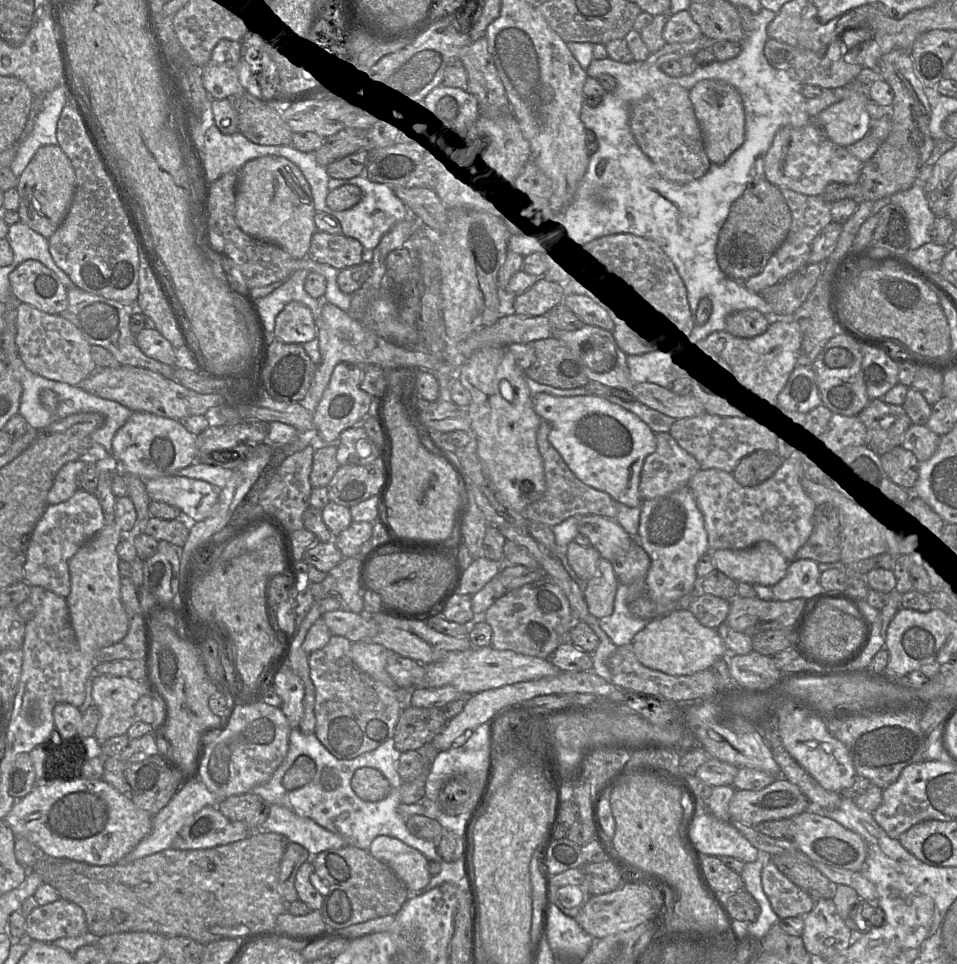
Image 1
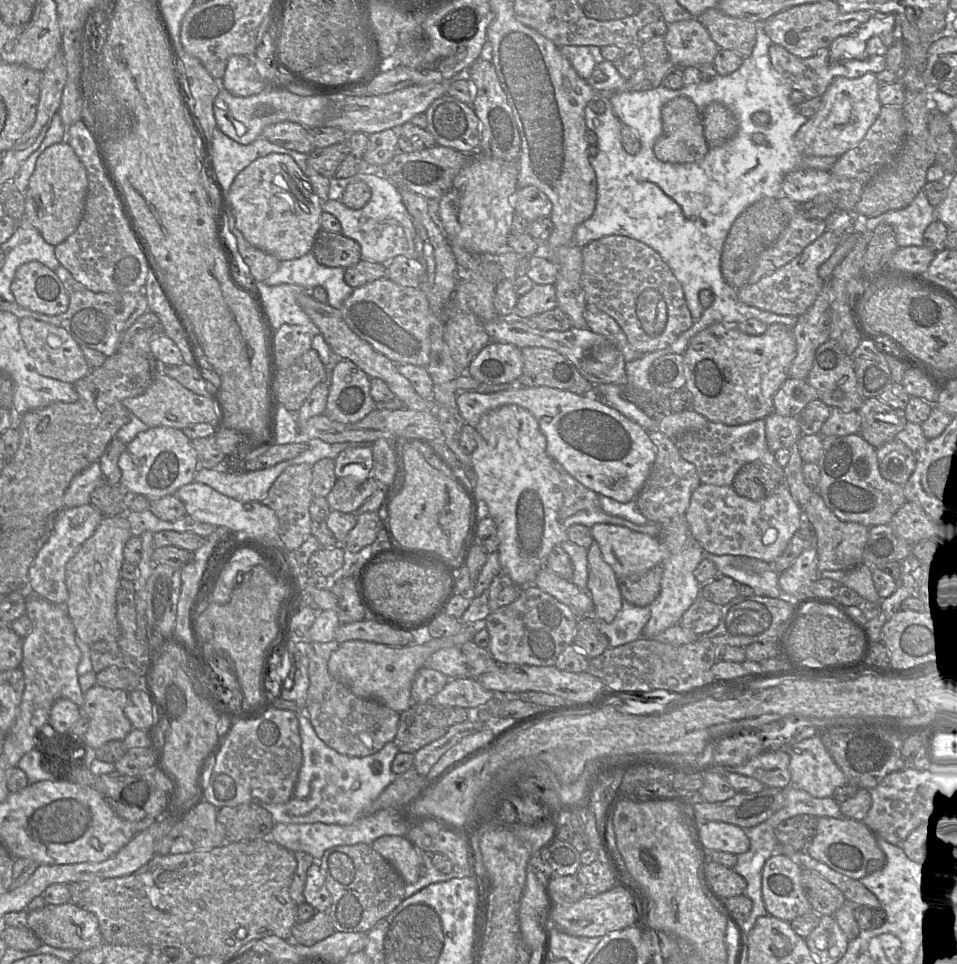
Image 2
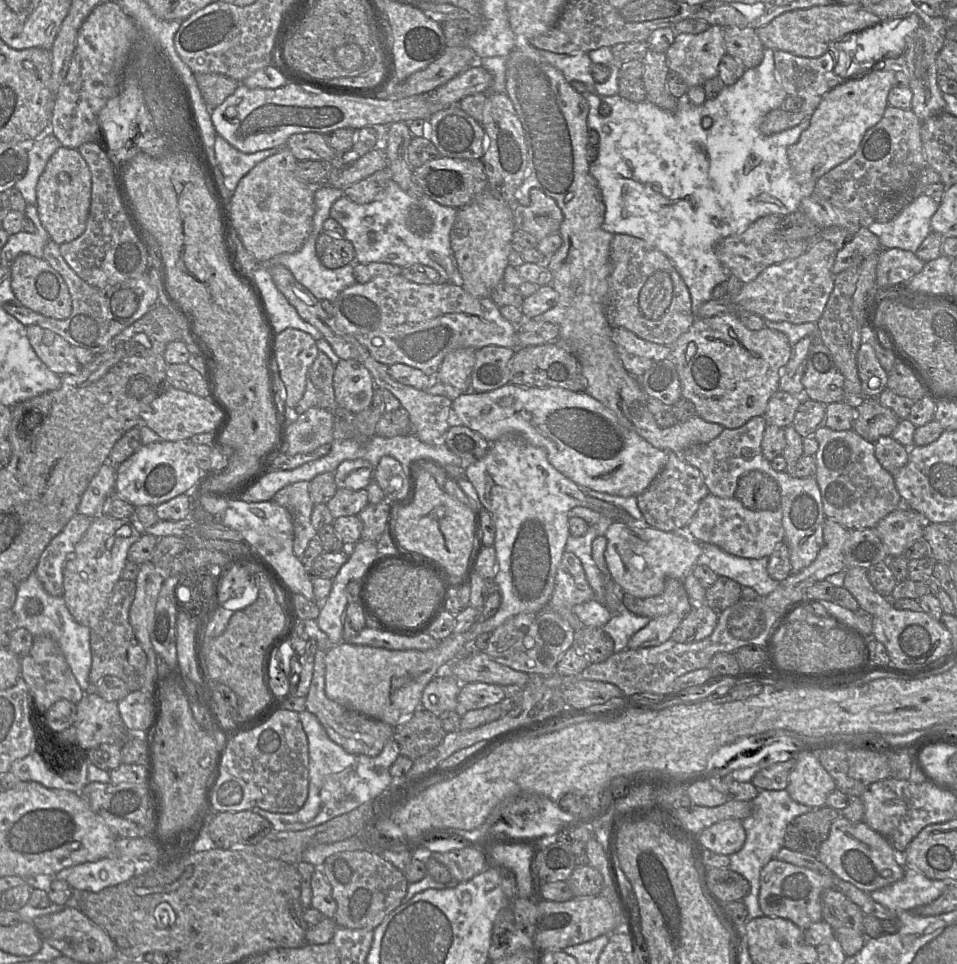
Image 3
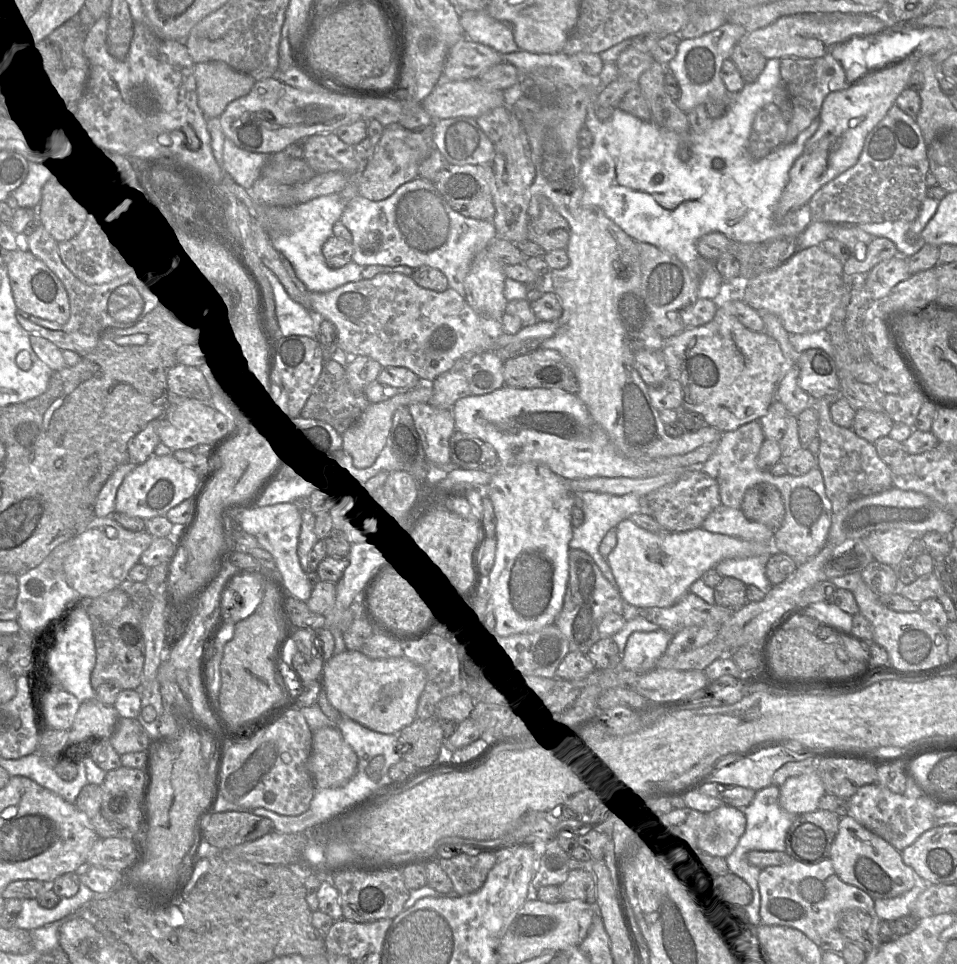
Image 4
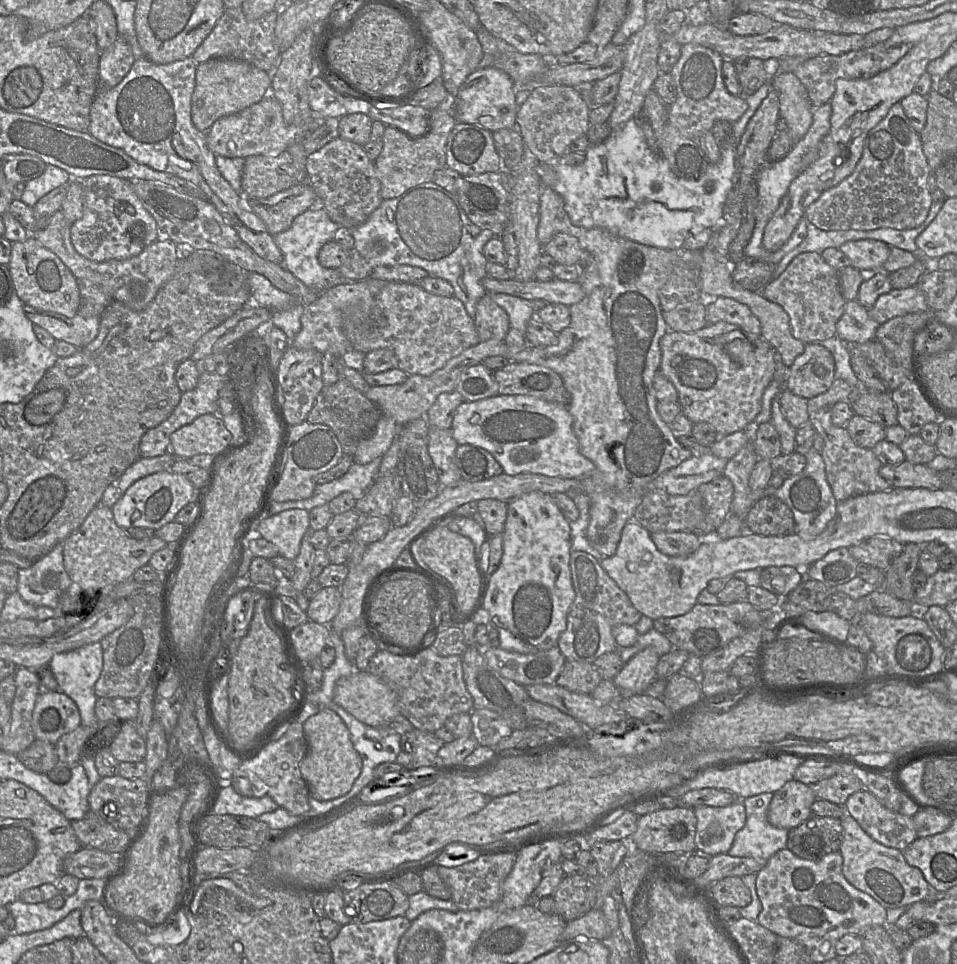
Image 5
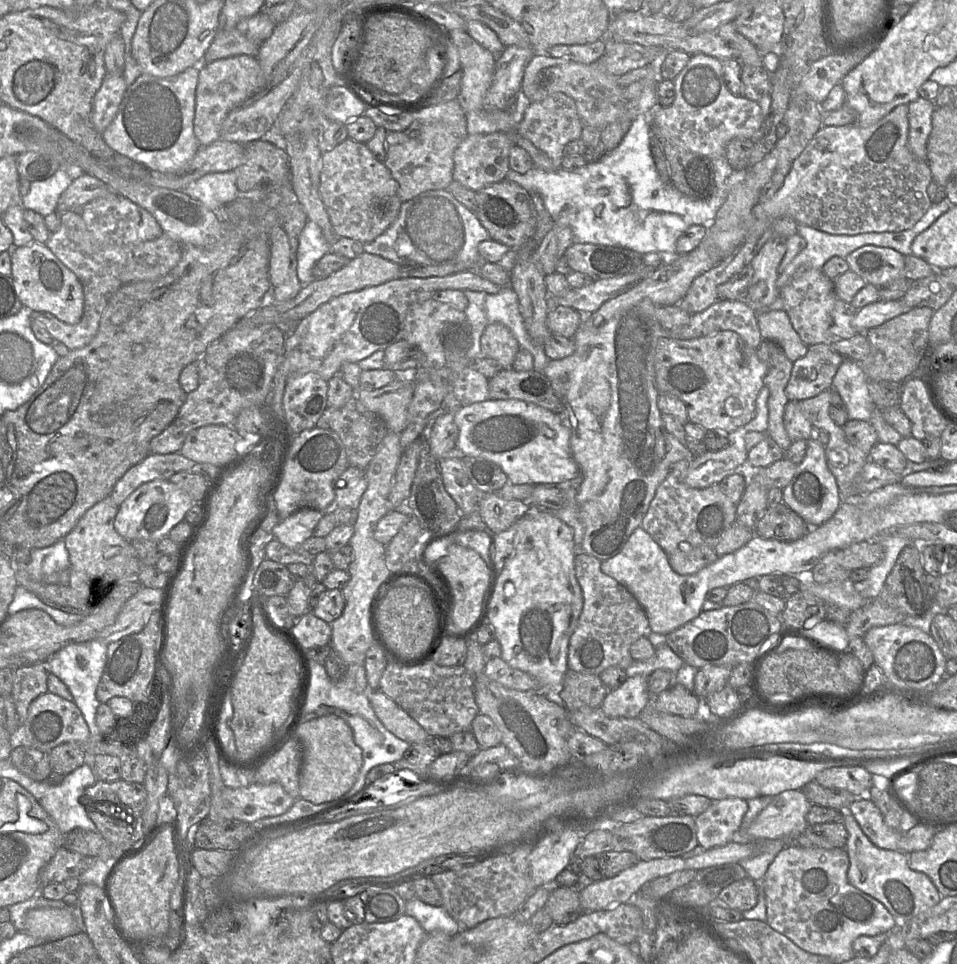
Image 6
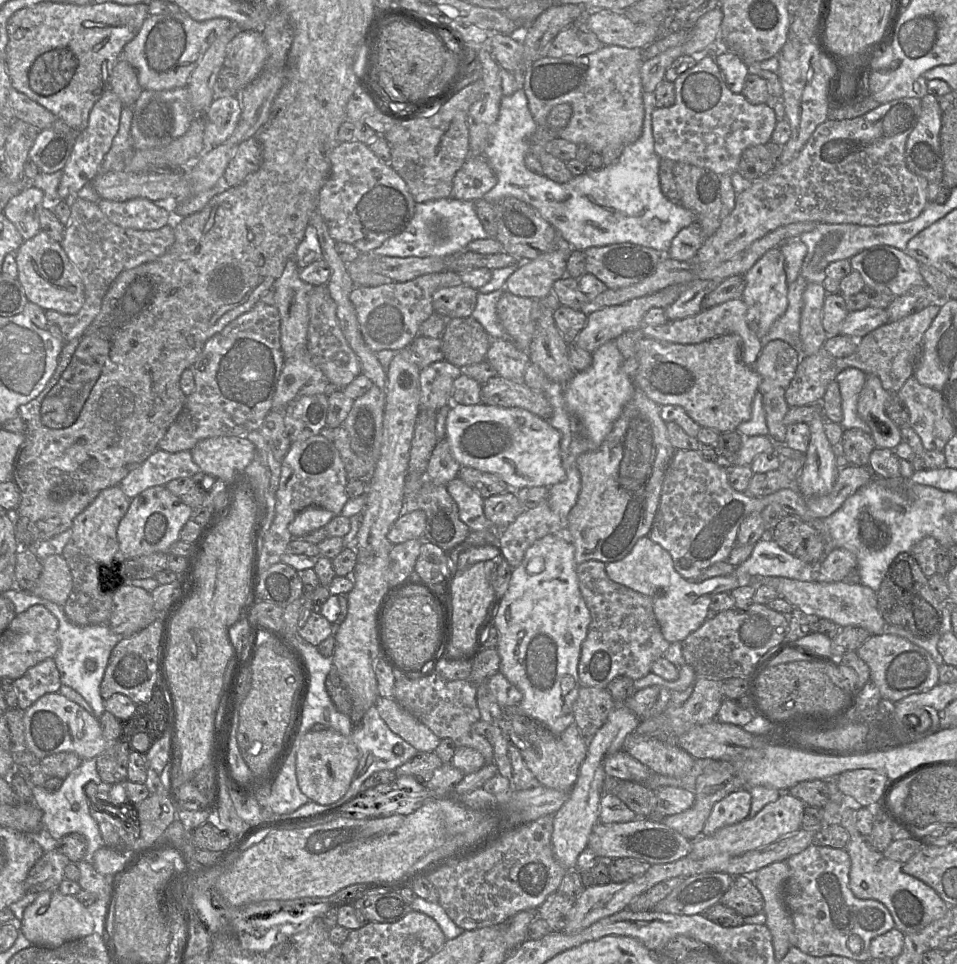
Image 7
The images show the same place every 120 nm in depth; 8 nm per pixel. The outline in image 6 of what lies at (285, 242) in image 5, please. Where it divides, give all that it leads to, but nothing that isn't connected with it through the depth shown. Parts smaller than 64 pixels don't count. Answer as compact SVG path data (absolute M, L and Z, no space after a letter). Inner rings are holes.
M308 220L298 238L297 276L302 285L312 282L313 266L331 250L331 244L326 240L321 228L312 220Z

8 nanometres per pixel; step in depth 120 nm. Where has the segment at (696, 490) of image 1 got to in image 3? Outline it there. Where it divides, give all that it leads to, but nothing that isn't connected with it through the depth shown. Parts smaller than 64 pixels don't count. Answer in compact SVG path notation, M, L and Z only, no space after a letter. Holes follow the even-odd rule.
M711 493L701 500L686 531L700 543L713 544L729 554L747 559L769 558L784 543L781 508L775 511L752 511L736 497L721 498Z

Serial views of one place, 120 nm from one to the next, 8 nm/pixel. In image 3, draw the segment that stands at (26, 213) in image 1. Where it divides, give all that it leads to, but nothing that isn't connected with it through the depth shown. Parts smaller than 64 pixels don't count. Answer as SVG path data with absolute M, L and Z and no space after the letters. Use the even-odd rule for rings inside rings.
M61 146L52 154L37 182L36 195L40 221L54 242L68 243L84 232L91 200L91 173L78 149Z

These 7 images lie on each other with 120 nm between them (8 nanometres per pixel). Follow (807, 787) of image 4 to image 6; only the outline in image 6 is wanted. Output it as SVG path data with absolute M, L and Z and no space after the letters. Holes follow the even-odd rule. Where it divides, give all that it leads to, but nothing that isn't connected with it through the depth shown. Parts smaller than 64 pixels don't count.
M787 790L773 797L773 800L757 815L752 824L745 830L741 831L741 825L736 837L732 840L740 843L751 841L765 841L775 839L787 839L801 833L807 826L806 815L811 807L810 801L807 799L802 790Z

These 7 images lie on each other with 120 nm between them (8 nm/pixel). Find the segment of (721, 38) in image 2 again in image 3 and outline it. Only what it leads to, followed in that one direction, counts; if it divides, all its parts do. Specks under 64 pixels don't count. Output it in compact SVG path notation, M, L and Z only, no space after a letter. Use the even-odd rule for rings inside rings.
M736 26L722 27L726 54L737 59L746 69L760 65L764 49L756 30Z

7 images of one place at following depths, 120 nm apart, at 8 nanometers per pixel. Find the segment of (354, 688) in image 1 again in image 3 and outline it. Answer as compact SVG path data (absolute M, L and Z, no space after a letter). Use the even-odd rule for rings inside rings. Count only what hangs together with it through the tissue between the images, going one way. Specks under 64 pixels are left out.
M317 649L311 685L306 695L306 710L317 717L328 737L346 752L377 756L394 734L394 727L379 720L350 710L329 699L325 692L325 655L326 651Z

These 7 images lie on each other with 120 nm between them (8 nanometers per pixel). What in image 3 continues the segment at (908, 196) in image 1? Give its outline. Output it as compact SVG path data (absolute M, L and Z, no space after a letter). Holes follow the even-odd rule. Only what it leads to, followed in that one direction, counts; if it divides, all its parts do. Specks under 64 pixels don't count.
M921 194L893 219L871 222L866 227L878 237L883 249L899 248L915 253L931 232L930 220L939 204Z

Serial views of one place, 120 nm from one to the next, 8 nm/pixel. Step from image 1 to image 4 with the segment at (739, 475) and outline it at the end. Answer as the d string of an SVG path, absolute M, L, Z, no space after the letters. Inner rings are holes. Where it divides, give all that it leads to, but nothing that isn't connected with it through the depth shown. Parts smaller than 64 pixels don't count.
M757 483L744 494L741 511L754 522L761 523L774 532L783 524L785 506L780 491L770 483Z

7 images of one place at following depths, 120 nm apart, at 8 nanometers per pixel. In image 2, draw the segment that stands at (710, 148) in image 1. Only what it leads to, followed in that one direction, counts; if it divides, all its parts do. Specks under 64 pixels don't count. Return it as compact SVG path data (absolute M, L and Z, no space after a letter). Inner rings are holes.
M713 102L701 112L703 134L709 148L717 147L731 138L738 131L738 121L733 113L723 104Z

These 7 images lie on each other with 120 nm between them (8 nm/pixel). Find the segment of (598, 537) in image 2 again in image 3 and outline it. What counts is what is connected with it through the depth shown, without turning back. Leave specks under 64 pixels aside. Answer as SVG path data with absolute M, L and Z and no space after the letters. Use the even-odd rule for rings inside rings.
M613 522L605 531L605 559L615 583L628 594L647 598L661 594L669 578L683 580L692 573L702 553L702 544L691 533L687 535L656 528L635 528Z

